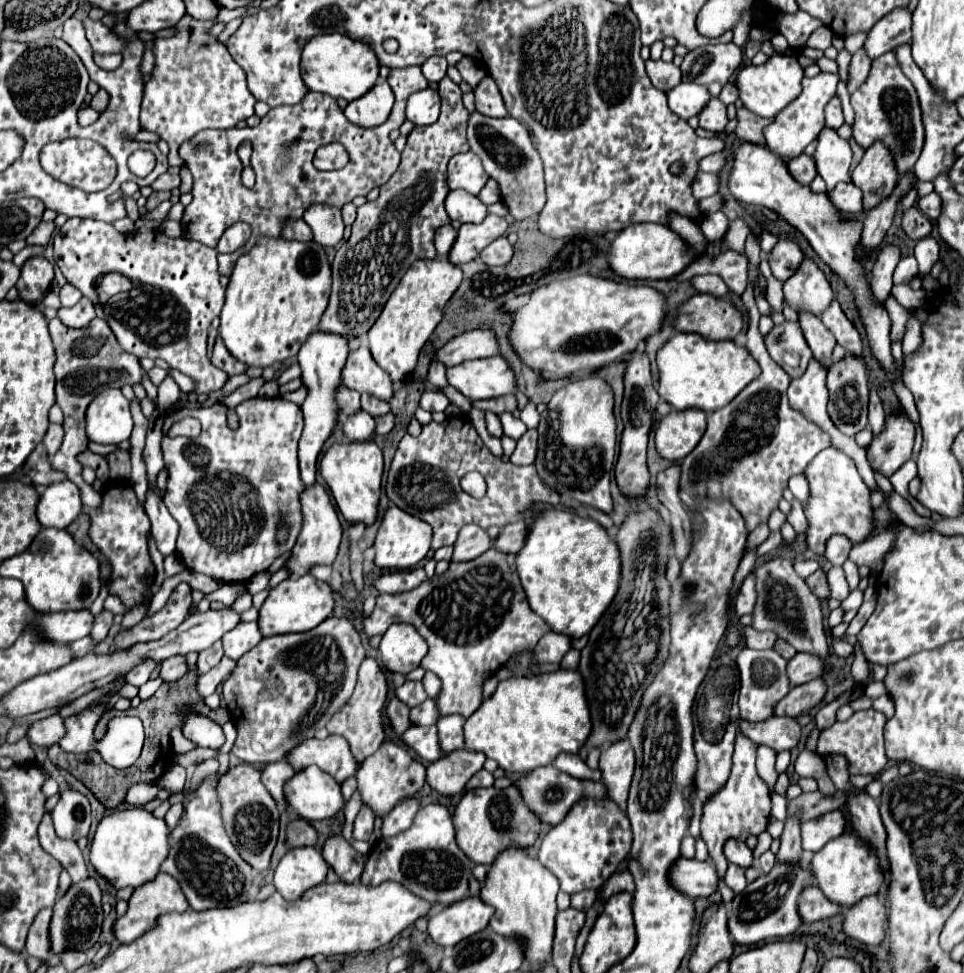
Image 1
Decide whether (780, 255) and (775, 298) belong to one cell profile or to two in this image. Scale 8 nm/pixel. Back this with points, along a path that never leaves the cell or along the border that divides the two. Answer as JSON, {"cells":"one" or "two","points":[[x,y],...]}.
{"cells":"two","points":[[767,257],[769,261],[769,266],[771,266],[771,272],[773,272],[773,276],[775,276],[777,280],[780,280],[784,283]]}

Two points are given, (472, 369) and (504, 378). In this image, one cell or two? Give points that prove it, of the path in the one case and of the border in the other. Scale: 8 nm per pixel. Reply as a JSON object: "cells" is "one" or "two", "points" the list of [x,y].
{"cells":"one","points":[[478,378]]}

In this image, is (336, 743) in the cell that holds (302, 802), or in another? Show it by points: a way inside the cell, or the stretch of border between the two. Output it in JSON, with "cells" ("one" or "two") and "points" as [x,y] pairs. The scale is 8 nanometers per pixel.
{"cells":"two","points":[[296,773],[302,772],[305,768],[312,765],[317,765],[321,770],[328,772],[341,785]]}

